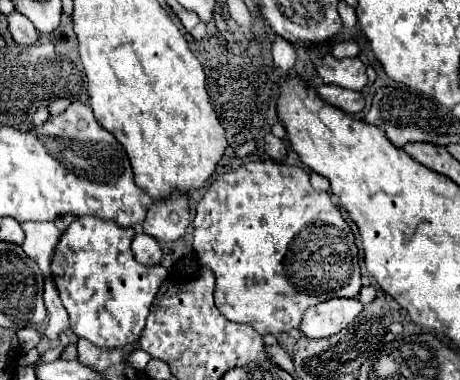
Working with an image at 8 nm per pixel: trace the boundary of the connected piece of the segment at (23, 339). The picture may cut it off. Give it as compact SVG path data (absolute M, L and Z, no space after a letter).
M24 327L17 331L20 347L24 352L28 352L38 345L41 335L34 328Z

